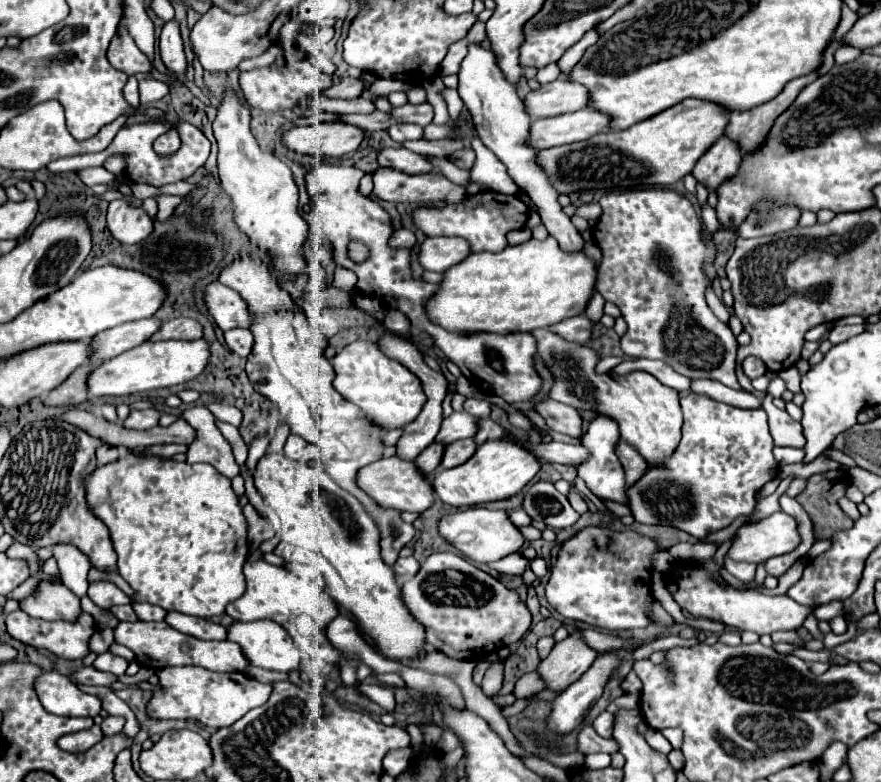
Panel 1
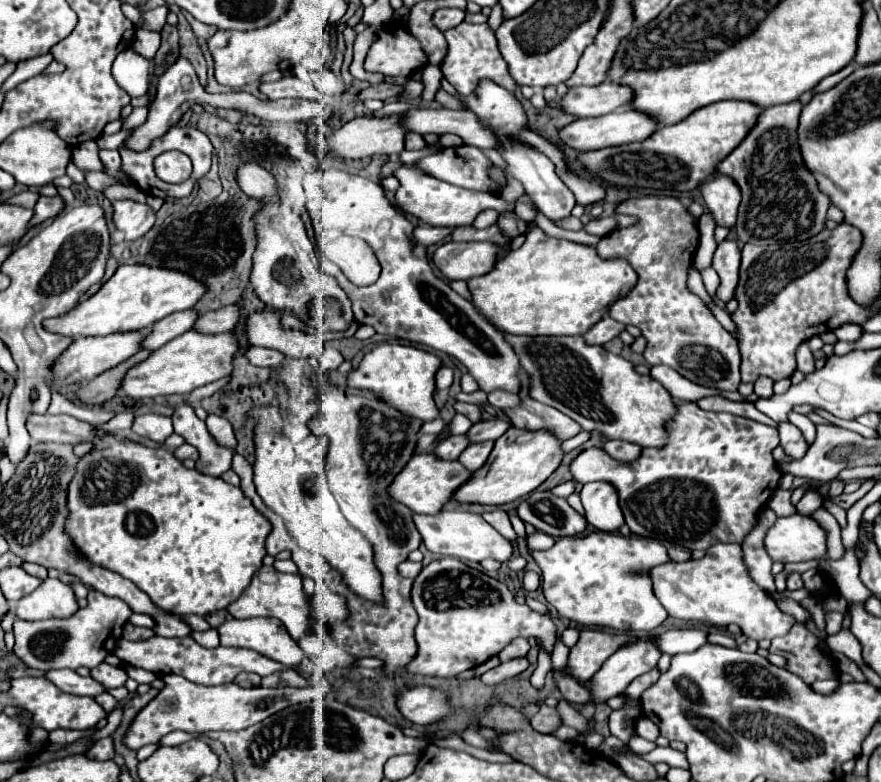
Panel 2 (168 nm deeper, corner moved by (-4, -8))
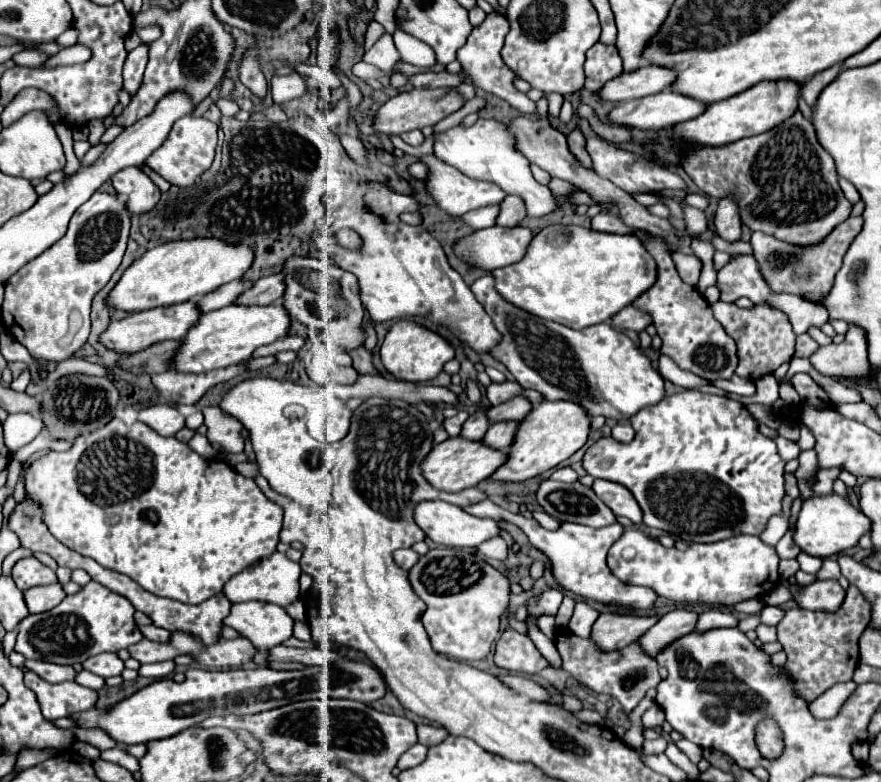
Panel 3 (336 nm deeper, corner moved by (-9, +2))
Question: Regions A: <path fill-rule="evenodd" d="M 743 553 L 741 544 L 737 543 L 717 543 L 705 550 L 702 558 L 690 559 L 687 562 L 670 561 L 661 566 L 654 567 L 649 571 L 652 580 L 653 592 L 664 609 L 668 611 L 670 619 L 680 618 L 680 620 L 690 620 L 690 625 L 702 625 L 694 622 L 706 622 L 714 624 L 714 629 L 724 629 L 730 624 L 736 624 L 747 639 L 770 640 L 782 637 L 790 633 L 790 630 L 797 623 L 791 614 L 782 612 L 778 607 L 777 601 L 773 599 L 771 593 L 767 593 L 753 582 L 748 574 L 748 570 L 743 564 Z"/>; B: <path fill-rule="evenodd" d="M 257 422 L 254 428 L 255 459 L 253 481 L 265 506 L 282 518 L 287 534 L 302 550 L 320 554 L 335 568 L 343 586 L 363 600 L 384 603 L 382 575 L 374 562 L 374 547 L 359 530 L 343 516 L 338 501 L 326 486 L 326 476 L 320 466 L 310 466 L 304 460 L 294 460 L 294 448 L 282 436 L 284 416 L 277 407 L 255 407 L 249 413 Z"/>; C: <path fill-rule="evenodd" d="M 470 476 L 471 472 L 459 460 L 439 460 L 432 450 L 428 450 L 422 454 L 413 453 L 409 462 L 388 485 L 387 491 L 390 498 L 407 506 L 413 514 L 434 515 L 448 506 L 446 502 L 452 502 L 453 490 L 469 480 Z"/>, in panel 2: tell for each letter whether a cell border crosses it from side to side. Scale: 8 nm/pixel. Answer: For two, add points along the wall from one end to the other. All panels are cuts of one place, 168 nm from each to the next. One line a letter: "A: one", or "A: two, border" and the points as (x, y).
A: one
B: one
C: one

